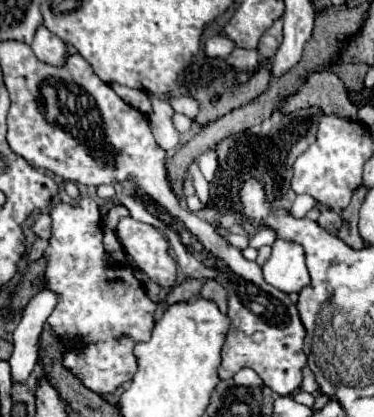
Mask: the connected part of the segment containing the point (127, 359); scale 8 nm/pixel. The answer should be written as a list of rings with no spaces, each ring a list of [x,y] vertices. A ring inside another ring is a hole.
[[[81,196],[75,204],[55,202],[49,214],[53,222],[51,222],[49,246],[43,252],[43,258],[47,260],[45,288],[55,292],[59,296],[59,302],[55,310],[51,312],[51,316],[47,318],[47,324],[51,326],[53,336],[65,344],[63,366],[67,366],[67,370],[71,370],[71,374],[75,374],[83,382],[83,386],[87,386],[95,394],[115,392],[119,386],[133,380],[135,376],[137,362],[135,362],[133,348],[135,344],[151,338],[151,326],[155,324],[153,314],[157,304],[149,300],[143,282],[135,278],[135,272],[131,266],[109,264],[103,250],[101,214],[93,198]],[[73,340],[79,340],[79,346],[75,346]]]

